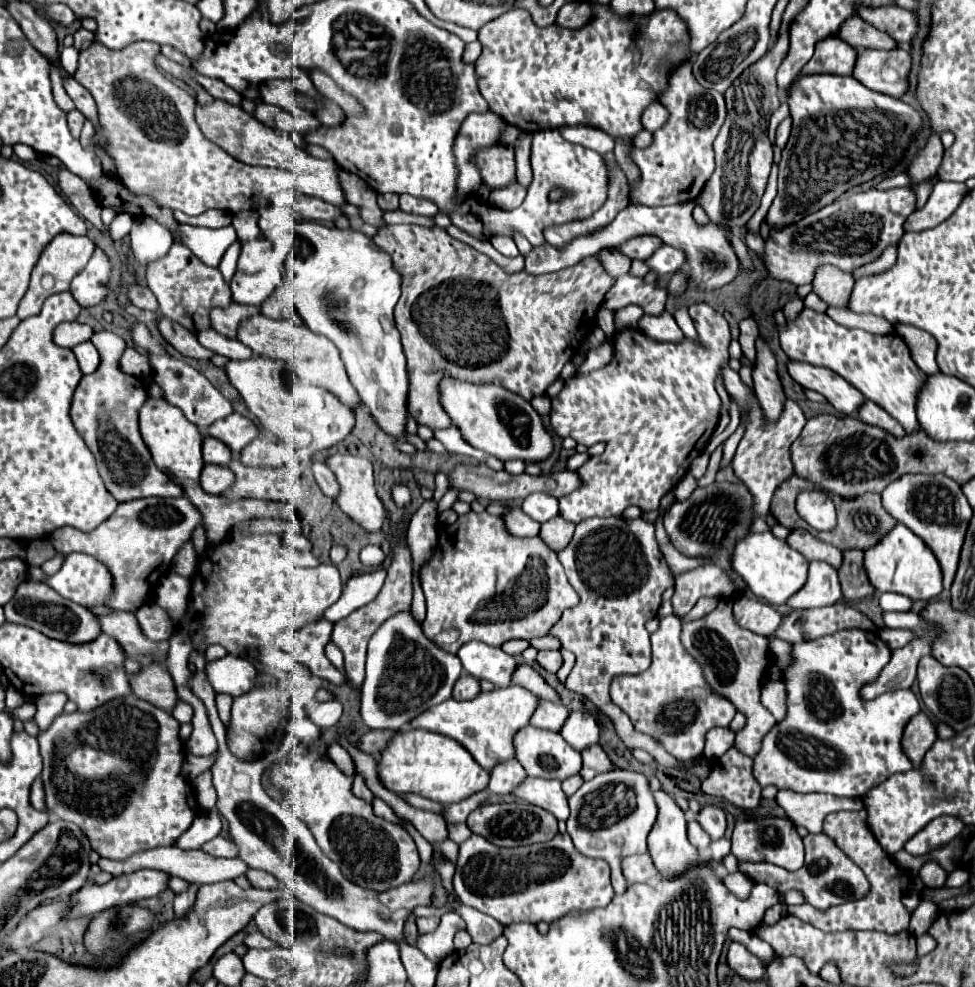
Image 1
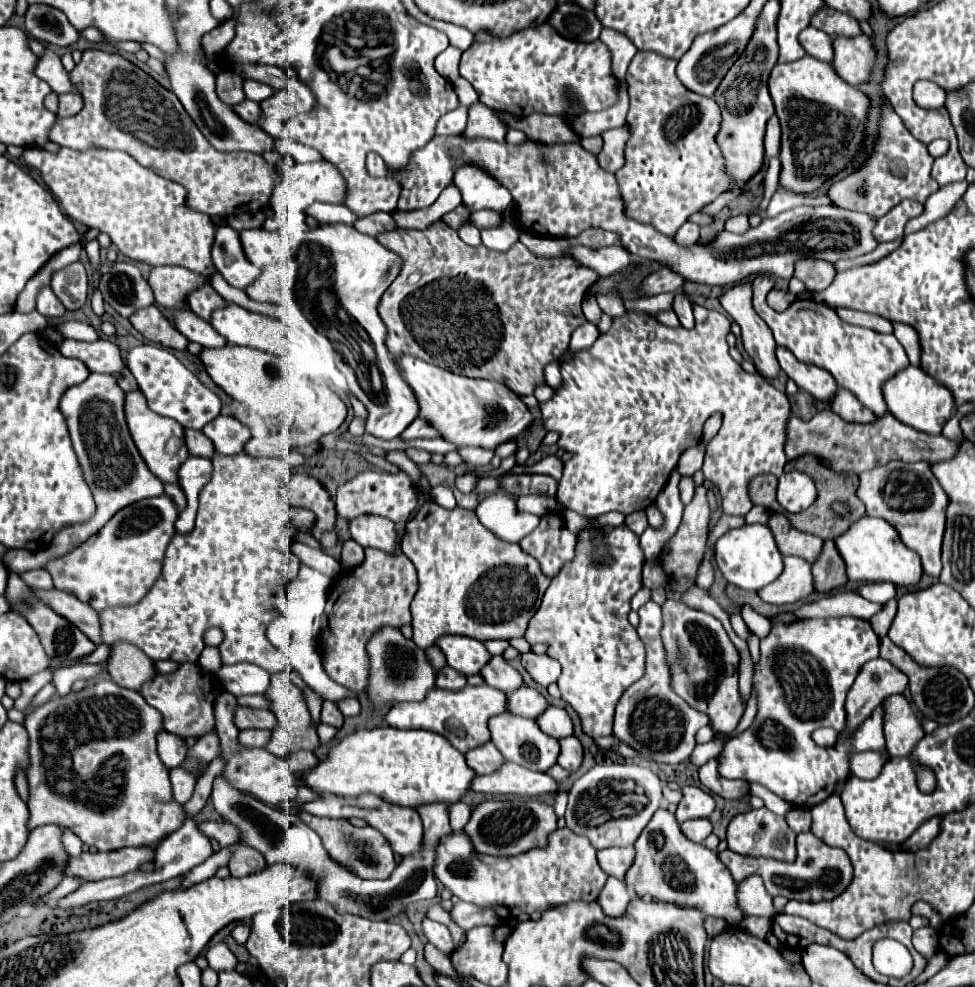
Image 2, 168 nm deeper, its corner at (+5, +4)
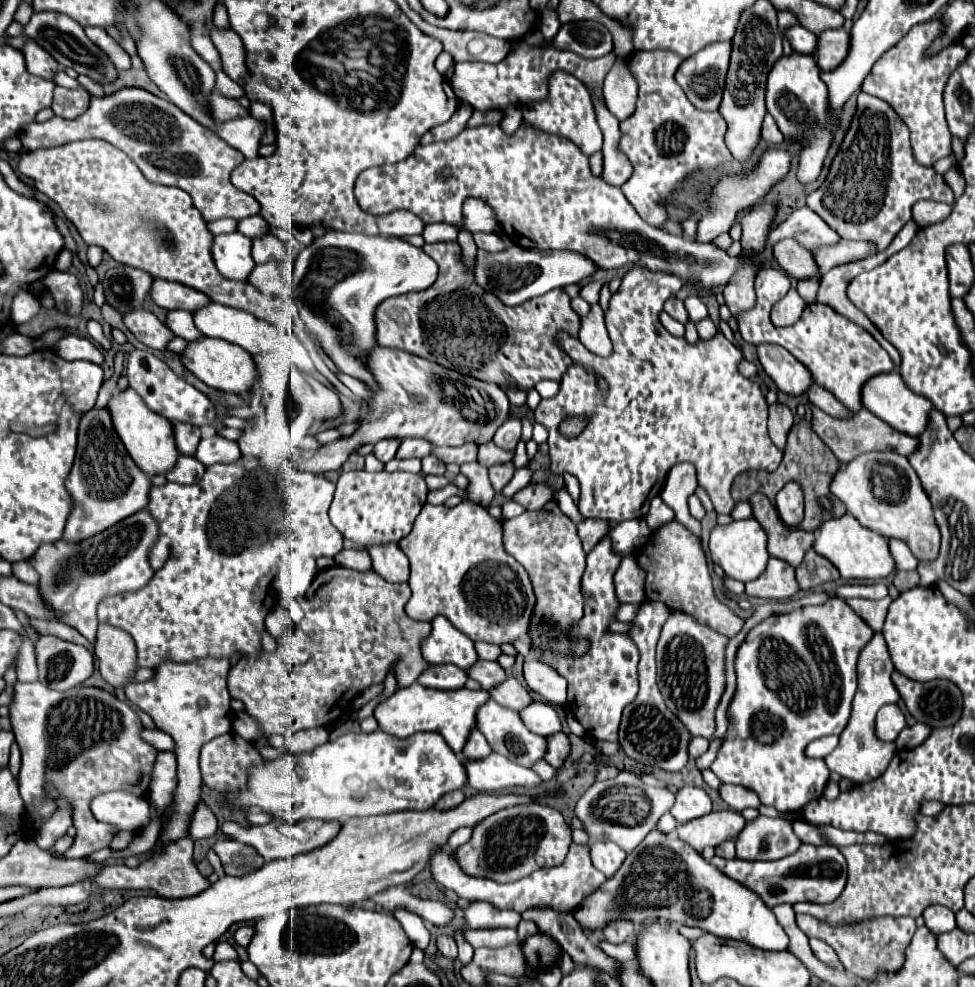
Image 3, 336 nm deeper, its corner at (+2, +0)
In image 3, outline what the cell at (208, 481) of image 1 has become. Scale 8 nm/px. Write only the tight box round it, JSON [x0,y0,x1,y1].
[165,455,205,485]

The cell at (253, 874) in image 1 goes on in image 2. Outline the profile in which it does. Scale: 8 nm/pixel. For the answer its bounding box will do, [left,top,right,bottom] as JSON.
[228,845,266,877]

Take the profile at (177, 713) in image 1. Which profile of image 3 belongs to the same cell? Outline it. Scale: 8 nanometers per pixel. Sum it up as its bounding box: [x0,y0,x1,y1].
[125,657,231,851]

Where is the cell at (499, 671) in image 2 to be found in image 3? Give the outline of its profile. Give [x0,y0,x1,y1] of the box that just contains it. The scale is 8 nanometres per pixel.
[467,661,507,691]

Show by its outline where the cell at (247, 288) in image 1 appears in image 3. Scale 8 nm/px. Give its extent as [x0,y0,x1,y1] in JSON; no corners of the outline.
[211,231,255,281]

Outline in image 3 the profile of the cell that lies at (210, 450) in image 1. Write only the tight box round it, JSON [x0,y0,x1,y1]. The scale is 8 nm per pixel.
[173,421,201,455]

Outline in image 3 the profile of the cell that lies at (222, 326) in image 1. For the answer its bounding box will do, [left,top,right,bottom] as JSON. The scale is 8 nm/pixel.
[151,279,209,313]

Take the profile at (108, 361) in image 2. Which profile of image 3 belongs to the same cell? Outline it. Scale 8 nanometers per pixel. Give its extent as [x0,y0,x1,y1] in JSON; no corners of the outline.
[53,335,103,363]

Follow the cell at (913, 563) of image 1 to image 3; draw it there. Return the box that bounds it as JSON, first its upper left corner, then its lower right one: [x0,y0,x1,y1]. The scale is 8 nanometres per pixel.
[813,515,895,579]

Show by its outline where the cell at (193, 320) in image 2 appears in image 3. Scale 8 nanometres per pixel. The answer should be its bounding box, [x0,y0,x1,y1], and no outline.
[165,309,203,341]

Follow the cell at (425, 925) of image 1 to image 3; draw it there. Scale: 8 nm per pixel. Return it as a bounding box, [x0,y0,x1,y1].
[437,935,457,959]

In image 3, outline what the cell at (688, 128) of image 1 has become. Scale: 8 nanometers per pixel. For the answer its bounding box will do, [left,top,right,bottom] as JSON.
[621,51,733,227]

